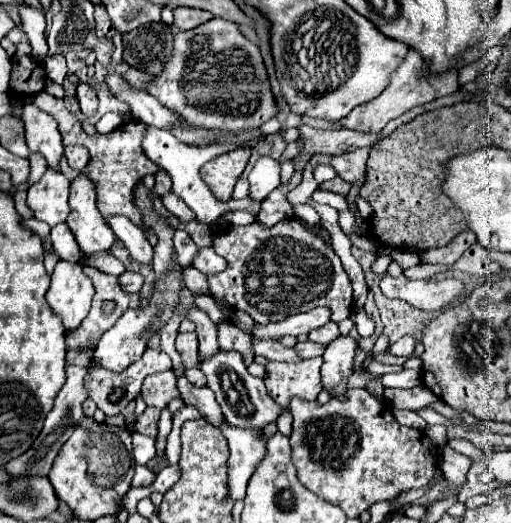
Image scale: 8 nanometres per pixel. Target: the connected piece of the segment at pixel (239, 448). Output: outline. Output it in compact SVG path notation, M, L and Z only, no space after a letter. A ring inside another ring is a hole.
M223 423L221 433L229 441L229 461L227 461L227 485L229 497L233 501L245 499L245 487L253 475L253 467L261 461L265 453L265 441L261 441L261 431L241 431Z

